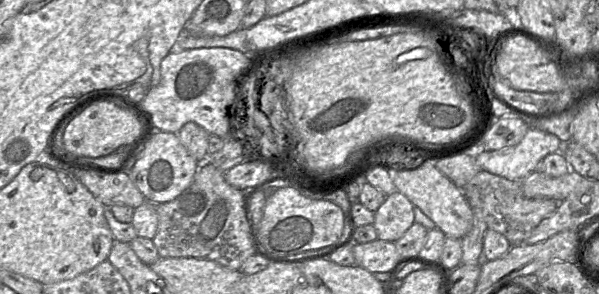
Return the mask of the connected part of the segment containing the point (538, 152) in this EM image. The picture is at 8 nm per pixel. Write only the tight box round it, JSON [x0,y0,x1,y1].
[471,128,560,181]

